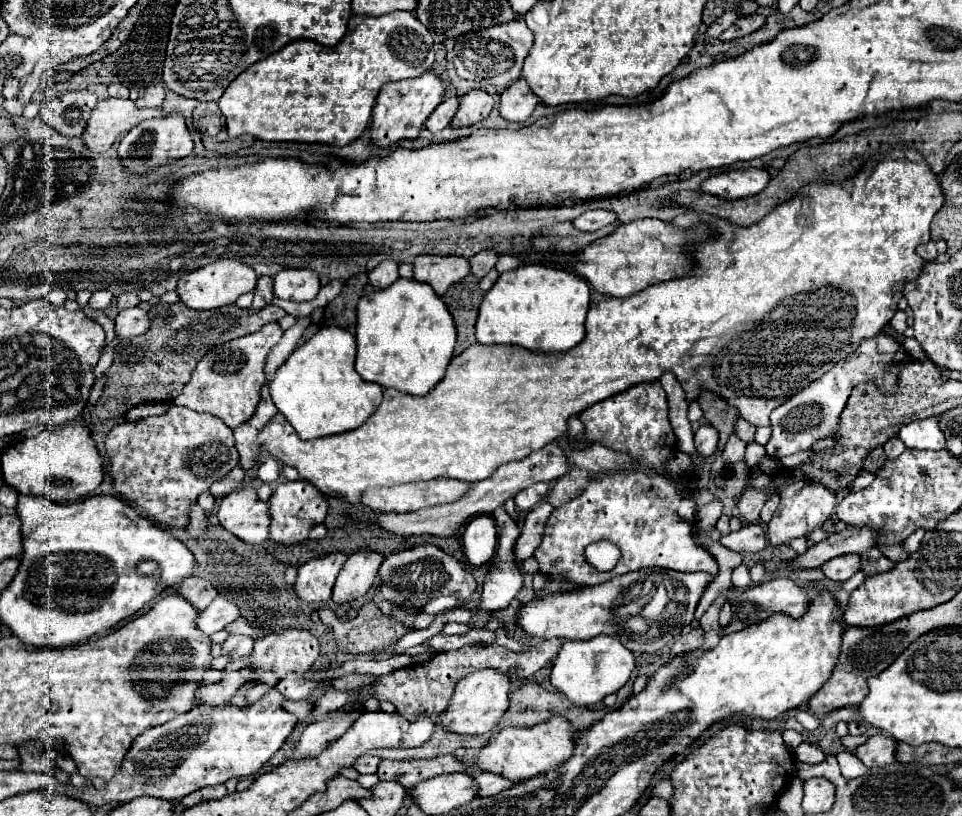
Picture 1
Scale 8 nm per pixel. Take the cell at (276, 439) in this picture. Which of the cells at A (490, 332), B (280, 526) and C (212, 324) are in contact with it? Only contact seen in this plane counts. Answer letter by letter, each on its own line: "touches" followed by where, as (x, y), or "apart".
A: touches (542, 352)
B: touches (314, 485)
C: apart

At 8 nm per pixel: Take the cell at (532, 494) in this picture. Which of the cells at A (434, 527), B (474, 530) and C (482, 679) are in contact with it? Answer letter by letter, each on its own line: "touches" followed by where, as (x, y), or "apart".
A: touches (531, 485)
B: apart
C: apart

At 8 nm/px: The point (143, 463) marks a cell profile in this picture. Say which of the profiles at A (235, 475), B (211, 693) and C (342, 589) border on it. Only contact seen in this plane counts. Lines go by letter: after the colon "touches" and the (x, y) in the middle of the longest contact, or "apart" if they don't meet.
A: touches (224, 476)
B: apart
C: apart

